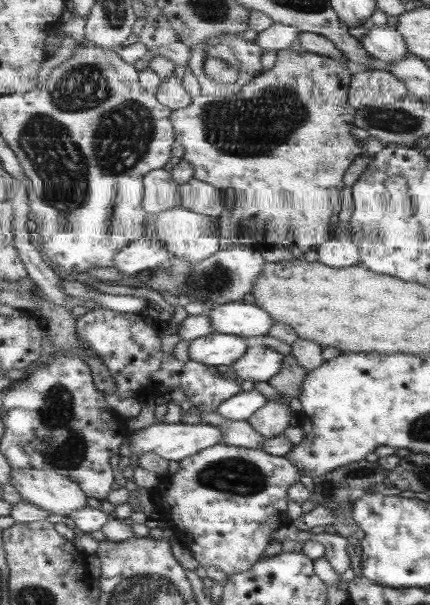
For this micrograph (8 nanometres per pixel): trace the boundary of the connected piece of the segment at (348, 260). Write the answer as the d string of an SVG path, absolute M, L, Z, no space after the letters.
M349 221L332 225L332 236L317 249L318 261L336 268L361 265L361 251L353 241L354 234Z

